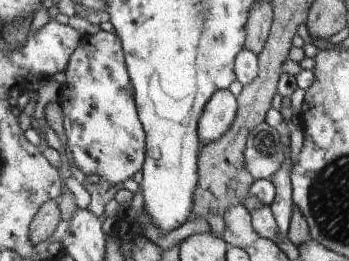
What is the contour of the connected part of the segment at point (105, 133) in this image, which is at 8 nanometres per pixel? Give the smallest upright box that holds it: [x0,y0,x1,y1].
[59,31,145,185]

